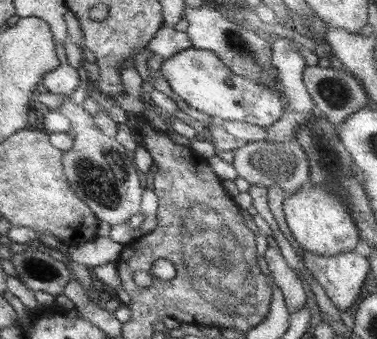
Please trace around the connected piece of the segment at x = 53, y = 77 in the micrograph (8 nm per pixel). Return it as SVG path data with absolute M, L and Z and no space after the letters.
M64 41L56 42L56 51L58 51L58 57L60 57L62 65L60 65L60 68L47 73L42 84L50 93L67 96L73 93L80 85L82 70L70 66L66 57Z

